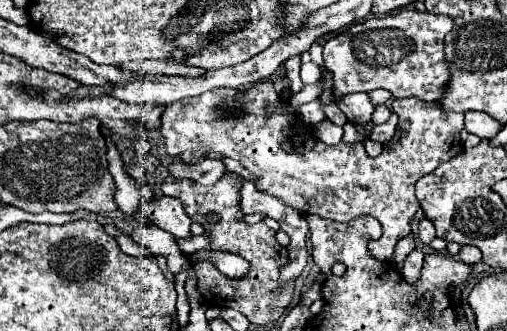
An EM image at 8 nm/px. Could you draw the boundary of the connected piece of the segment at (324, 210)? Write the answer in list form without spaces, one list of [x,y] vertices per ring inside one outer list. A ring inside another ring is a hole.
[[[263,82],[253,86],[247,92],[239,92],[233,88],[223,88],[223,98],[213,98],[215,94],[209,94],[211,98],[183,98],[173,104],[167,104],[163,114],[161,114],[161,134],[165,138],[165,146],[169,156],[181,158],[185,162],[199,162],[203,158],[233,158],[239,160],[249,172],[257,174],[259,180],[255,182],[257,188],[265,194],[277,196],[285,204],[301,210],[303,214],[317,214],[321,218],[337,220],[337,222],[349,222],[359,216],[371,216],[379,220],[383,228],[383,236],[371,244],[369,254],[377,260],[389,262],[393,256],[393,248],[401,236],[407,236],[411,232],[411,218],[419,210],[419,202],[415,198],[415,182],[433,172],[439,164],[445,160],[453,158],[463,146],[459,140],[459,132],[463,130],[463,114],[447,112],[439,108],[439,104],[429,104],[423,100],[415,98],[405,98],[405,100],[393,100],[393,112],[399,116],[397,132],[395,136],[383,146],[383,152],[377,158],[371,158],[364,148],[363,143],[357,144],[335,144],[327,146],[315,136],[307,134],[293,134],[293,152],[285,152],[281,148],[283,140],[287,136],[283,130],[291,128],[295,124],[293,114],[283,114],[281,106],[283,102],[279,100],[275,88],[271,82]],[[269,106],[275,106],[275,112],[269,116],[267,110]]]

